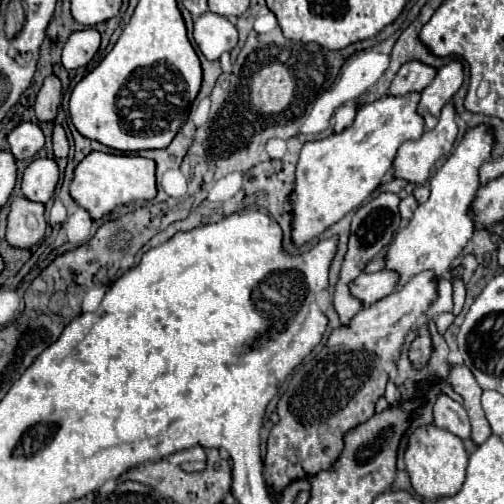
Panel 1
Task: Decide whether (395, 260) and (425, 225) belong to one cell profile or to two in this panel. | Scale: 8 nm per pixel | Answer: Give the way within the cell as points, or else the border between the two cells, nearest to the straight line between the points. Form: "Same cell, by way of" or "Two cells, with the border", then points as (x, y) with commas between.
Same cell, by way of (412, 243)

